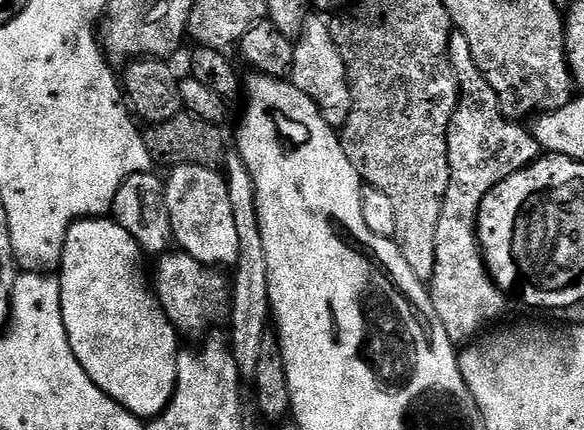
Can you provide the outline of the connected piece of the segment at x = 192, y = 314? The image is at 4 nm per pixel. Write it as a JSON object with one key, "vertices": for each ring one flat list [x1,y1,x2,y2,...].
{"vertices":[[170,250,160,257,155,276,155,295,167,318,182,337,201,336,209,328,209,320,226,315,231,303,231,280,224,271,199,262,180,250]]}

